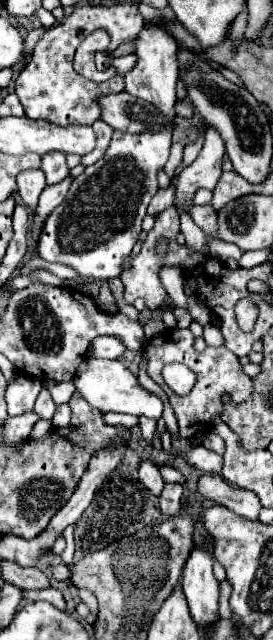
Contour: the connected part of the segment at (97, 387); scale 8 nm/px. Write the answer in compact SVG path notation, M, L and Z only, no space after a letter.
M86 358L79 364L73 384L77 394L101 412L123 412L123 414L135 414L135 416L149 416L155 420L161 418L163 402L155 394L149 394L145 388L141 388L137 378L129 372L129 368L121 360Z

